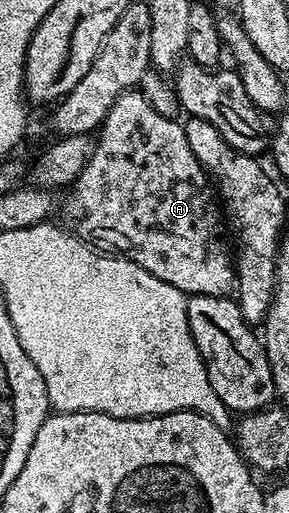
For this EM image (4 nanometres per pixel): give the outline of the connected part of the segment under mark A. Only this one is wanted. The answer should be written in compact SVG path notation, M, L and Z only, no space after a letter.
M141 90L124 92L101 123L93 152L71 185L73 197L65 204L65 220L70 225L66 225L90 248L135 262L147 274L189 296L229 296L235 288L235 256L221 233L223 216L214 197L201 193L205 184L207 177L191 154L184 127L164 116Z

